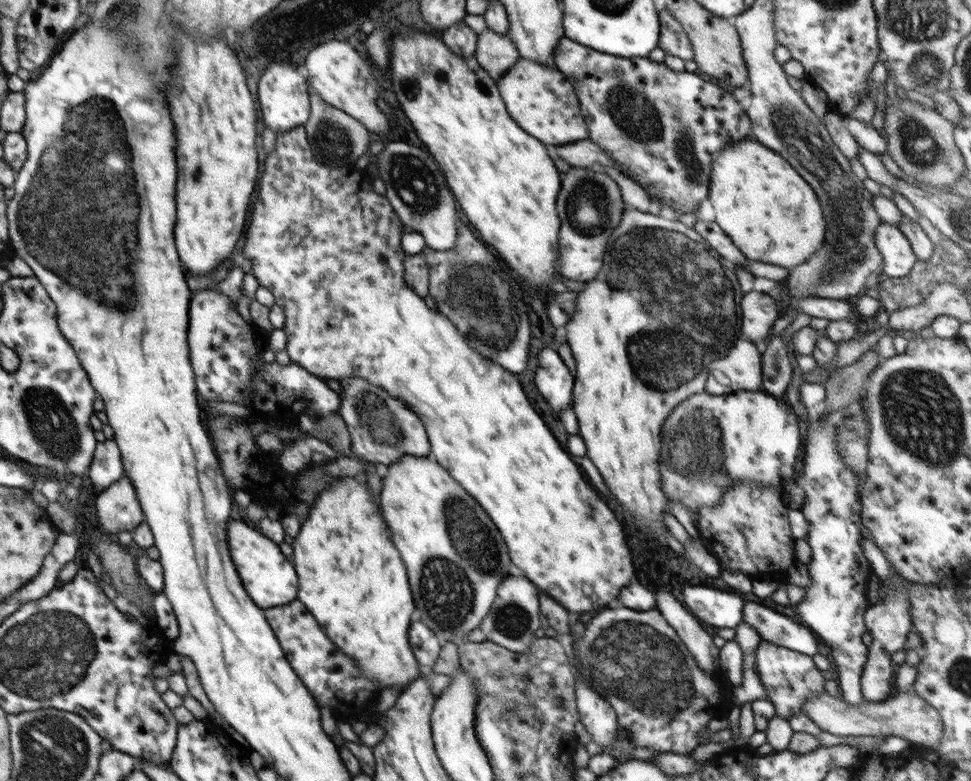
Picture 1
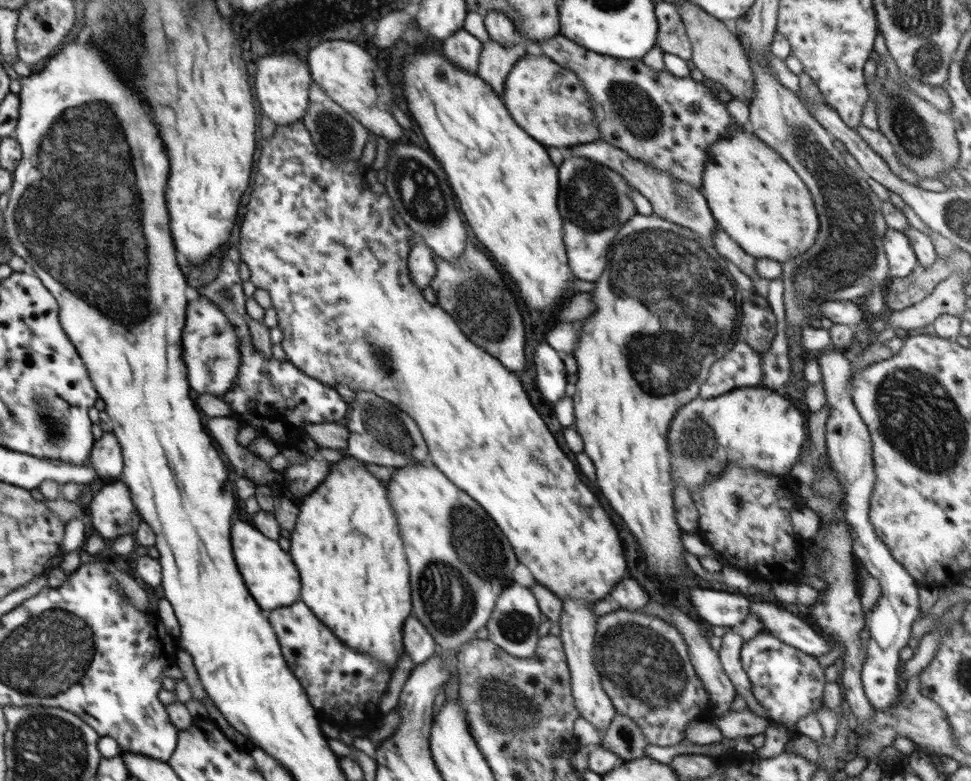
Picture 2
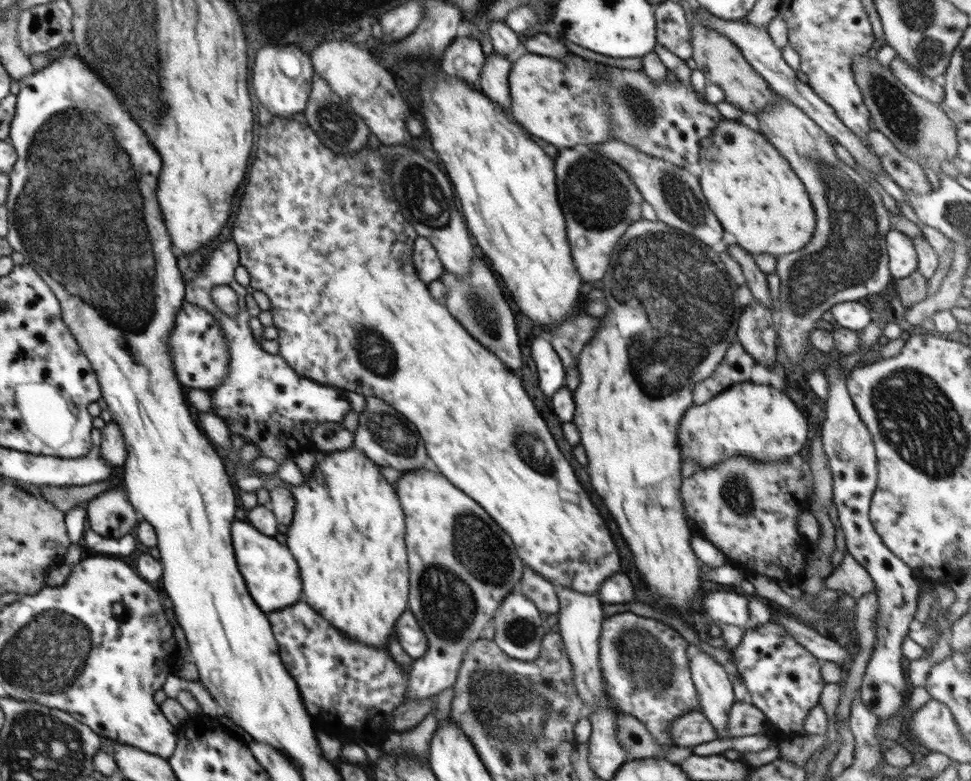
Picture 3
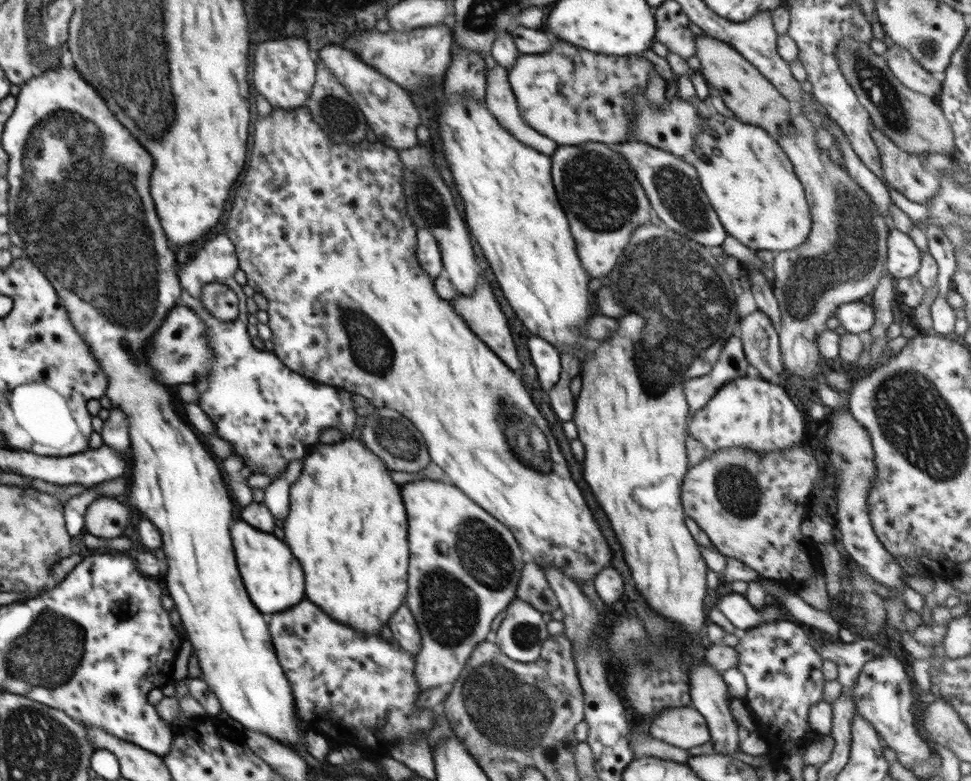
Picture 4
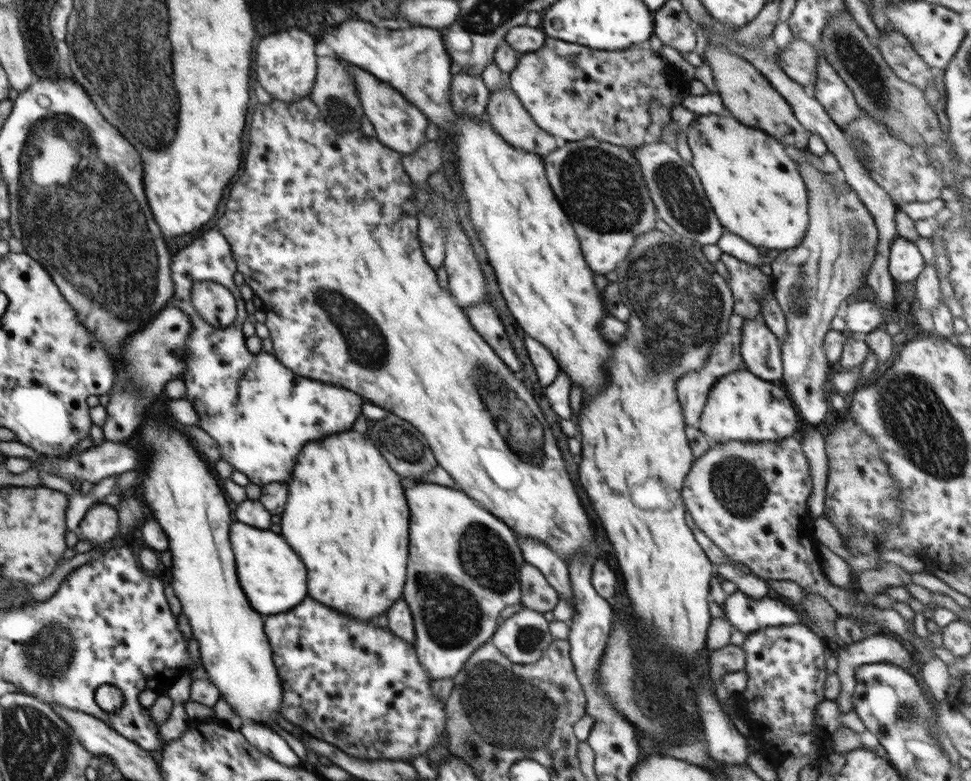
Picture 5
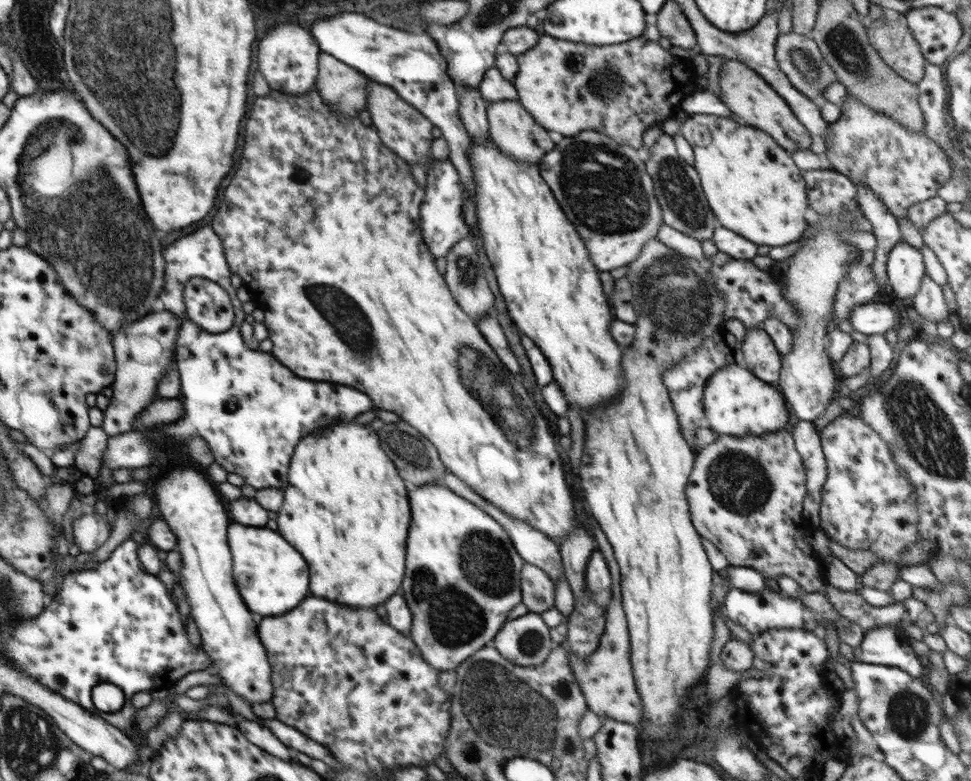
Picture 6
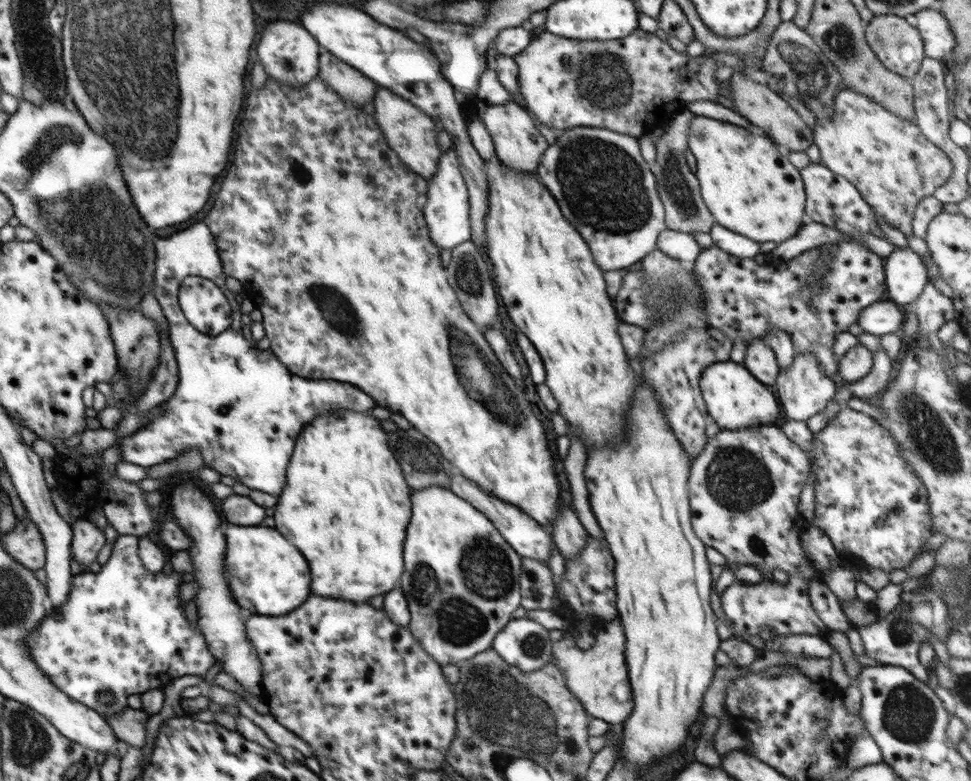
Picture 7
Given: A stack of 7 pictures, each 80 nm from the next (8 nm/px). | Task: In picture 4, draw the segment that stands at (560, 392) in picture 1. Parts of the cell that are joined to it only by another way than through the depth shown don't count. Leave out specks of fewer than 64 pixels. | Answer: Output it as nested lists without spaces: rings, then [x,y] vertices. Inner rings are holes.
[[[532,336],[528,340],[531,359],[538,372],[539,383],[545,391],[556,386],[561,372],[561,355],[557,348],[543,338]]]

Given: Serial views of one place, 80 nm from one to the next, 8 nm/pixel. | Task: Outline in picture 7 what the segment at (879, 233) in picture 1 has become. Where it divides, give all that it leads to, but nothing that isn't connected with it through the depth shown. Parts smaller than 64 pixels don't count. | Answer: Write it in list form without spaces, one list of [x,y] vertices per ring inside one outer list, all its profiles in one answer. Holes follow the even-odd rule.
[[[896,247],[884,259],[885,285],[892,302],[914,304],[930,280],[923,258],[910,247]]]

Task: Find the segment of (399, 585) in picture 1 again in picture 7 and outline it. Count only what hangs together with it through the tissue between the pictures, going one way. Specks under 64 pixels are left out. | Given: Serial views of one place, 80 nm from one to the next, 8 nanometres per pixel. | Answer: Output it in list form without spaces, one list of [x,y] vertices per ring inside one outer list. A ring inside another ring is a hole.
[[[331,410],[322,416],[317,416],[296,439],[294,450],[286,473],[286,488],[282,490],[277,498],[275,506],[274,520],[278,526],[278,532],[284,534],[308,560],[310,570],[312,570],[312,592],[318,596],[330,596],[330,598],[344,598],[356,603],[368,603],[374,596],[386,594],[394,590],[396,582],[402,576],[404,564],[402,564],[402,550],[404,550],[404,538],[406,536],[406,526],[411,519],[411,491],[407,485],[398,460],[392,454],[387,445],[387,432],[380,426],[380,419],[372,416],[372,411],[355,412],[355,410]]]

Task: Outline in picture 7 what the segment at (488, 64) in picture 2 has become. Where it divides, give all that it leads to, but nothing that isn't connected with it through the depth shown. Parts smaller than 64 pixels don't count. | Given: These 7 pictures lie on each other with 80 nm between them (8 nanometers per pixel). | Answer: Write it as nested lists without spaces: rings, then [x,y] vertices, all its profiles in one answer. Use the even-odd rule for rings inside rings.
[[[512,101],[506,104],[485,106],[482,108],[481,118],[492,137],[495,156],[500,164],[513,171],[520,171],[521,174],[533,174],[537,171],[549,145],[544,136],[540,134],[540,130],[536,128],[530,114],[526,112],[526,108]]]

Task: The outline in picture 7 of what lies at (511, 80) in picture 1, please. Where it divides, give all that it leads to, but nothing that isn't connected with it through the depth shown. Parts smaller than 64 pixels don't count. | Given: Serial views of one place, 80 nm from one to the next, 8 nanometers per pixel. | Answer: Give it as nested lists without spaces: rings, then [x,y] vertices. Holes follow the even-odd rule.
[[[637,28],[632,34],[624,38],[604,41],[598,40],[598,42],[576,42],[574,38],[556,36],[543,29],[535,32],[536,34],[532,42],[520,52],[520,54],[513,56],[513,59],[519,66],[518,89],[520,89],[520,95],[522,95],[522,99],[525,101],[524,108],[530,110],[530,112],[534,114],[534,117],[543,125],[550,127],[550,129],[555,130],[557,133],[576,129],[576,127],[591,127],[610,130],[617,134],[628,135],[632,138],[639,139],[643,135],[651,134],[654,129],[663,129],[663,127],[672,121],[674,115],[682,112],[682,110],[686,109],[690,104],[694,104],[694,102],[698,102],[698,100],[708,100],[708,102],[718,103],[720,96],[726,94],[714,77],[714,71],[717,68],[716,63],[711,57],[711,53],[701,56],[690,56],[682,52],[676,52],[667,41],[662,40],[660,37],[656,36],[655,33],[648,33],[640,28]]]

